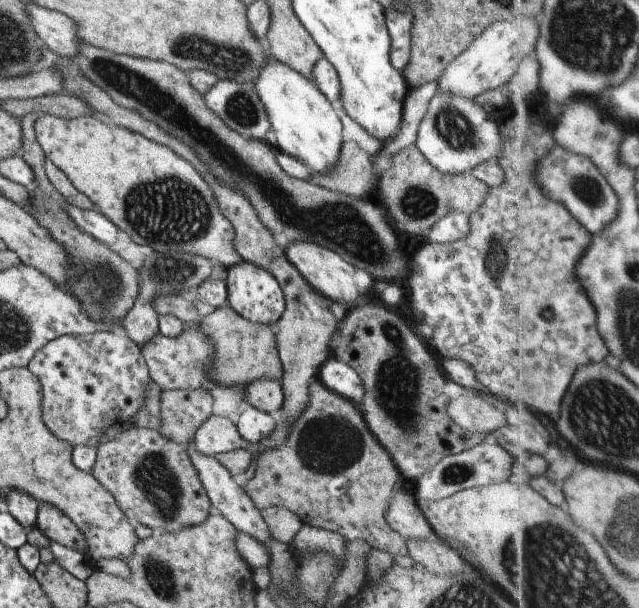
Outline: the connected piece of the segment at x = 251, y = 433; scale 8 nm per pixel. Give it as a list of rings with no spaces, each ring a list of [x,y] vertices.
[[[249,405],[236,422],[237,434],[247,444],[257,444],[273,432],[276,416]]]

